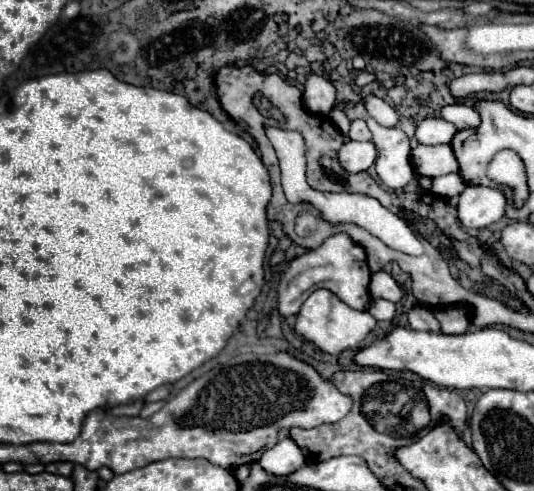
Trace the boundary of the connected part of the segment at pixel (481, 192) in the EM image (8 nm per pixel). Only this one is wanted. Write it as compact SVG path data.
M467 186L457 202L457 218L465 228L485 228L505 214L505 196L495 188Z

